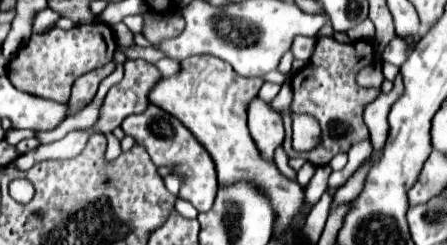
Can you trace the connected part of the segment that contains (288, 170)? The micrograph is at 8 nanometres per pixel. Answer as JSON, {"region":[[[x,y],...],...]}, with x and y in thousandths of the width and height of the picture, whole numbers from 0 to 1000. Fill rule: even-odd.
{"region":[[[631,600],[617,616],[617,633],[613,633],[613,665],[617,665],[617,682],[622,682],[622,698],[635,714],[635,722],[649,722],[653,739],[662,739],[662,698],[644,673],[644,641],[640,641],[640,624],[631,616]]]}

